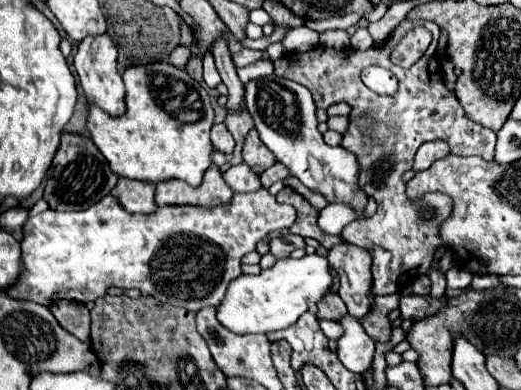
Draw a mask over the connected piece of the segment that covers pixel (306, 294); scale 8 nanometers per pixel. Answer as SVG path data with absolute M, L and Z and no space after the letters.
M304 255L300 259L278 259L270 269L258 275L240 275L234 279L218 307L218 321L234 333L270 333L290 327L304 311L318 305L332 289L334 275L330 263L322 255Z

